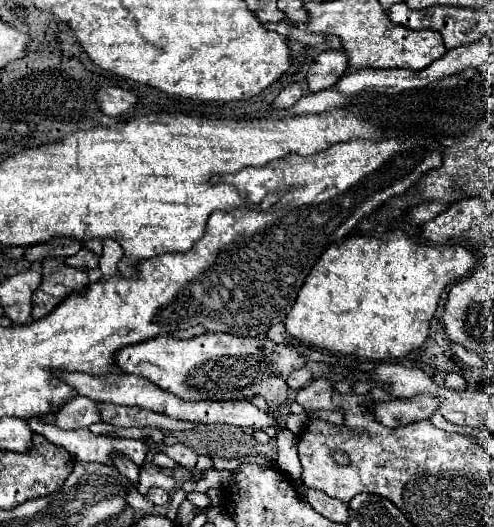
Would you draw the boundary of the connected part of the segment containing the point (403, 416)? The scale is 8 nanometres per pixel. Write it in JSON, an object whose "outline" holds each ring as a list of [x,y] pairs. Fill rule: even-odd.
{"outline":[[[417,395],[413,399],[393,399],[393,401],[375,401],[373,417],[389,427],[403,427],[413,421],[429,419],[437,411],[437,403],[429,395]]]}

